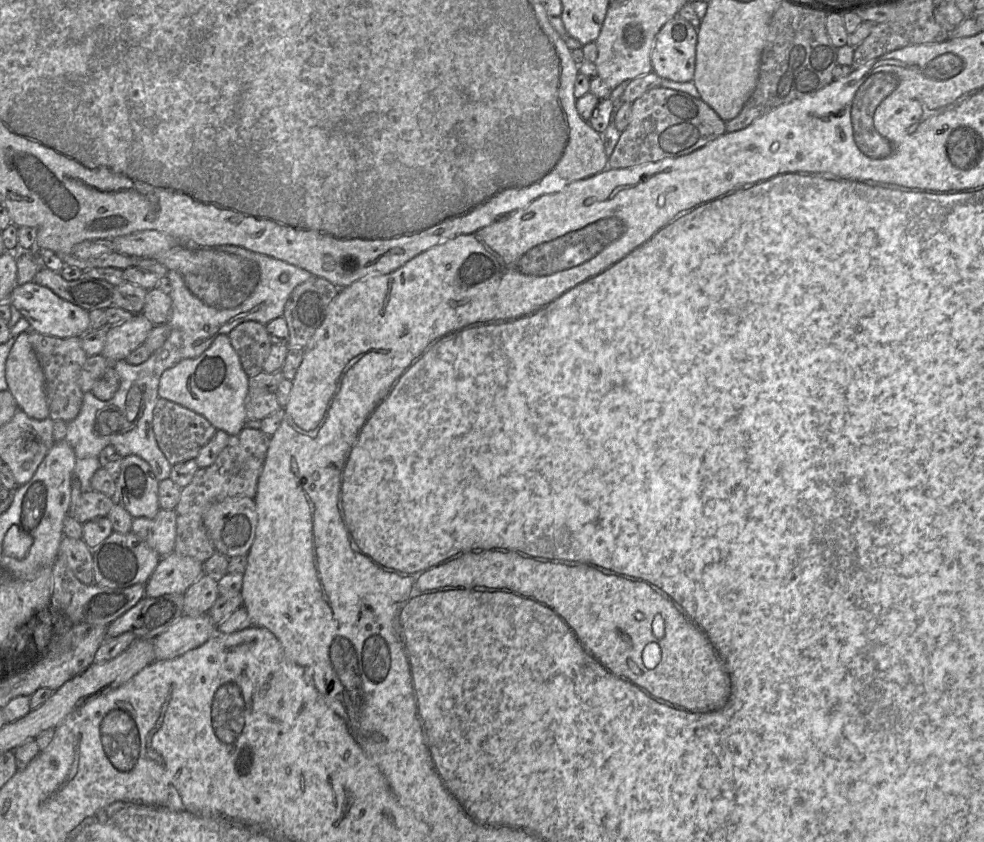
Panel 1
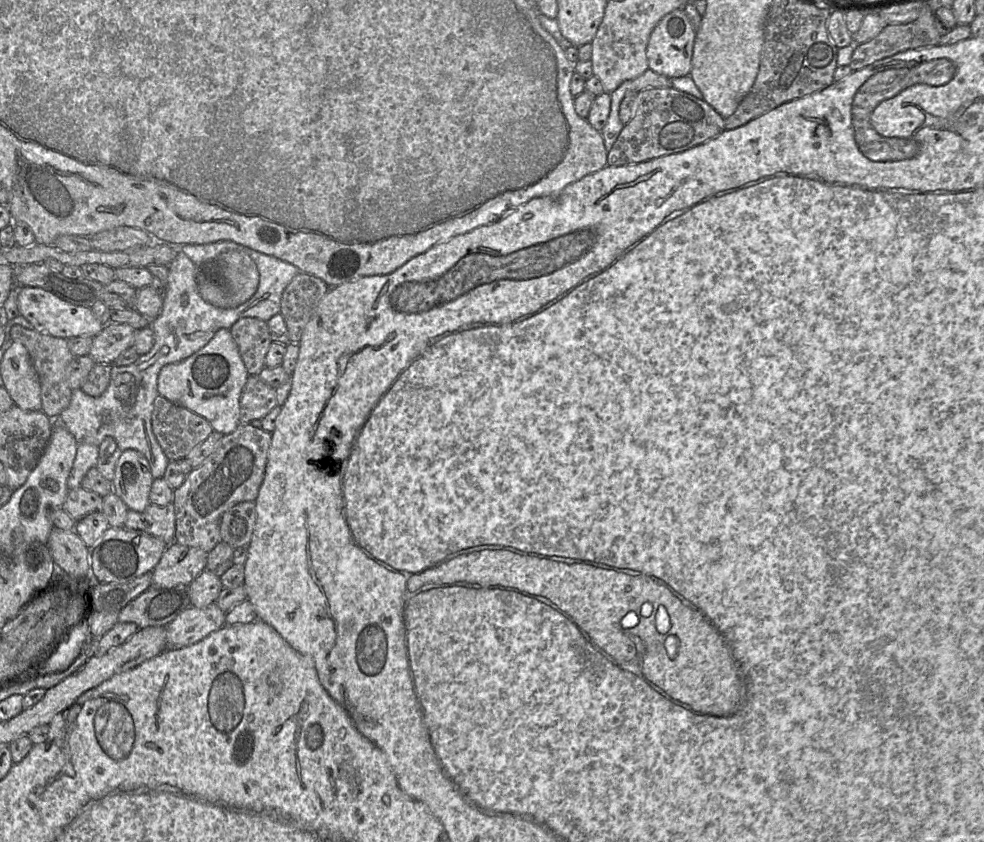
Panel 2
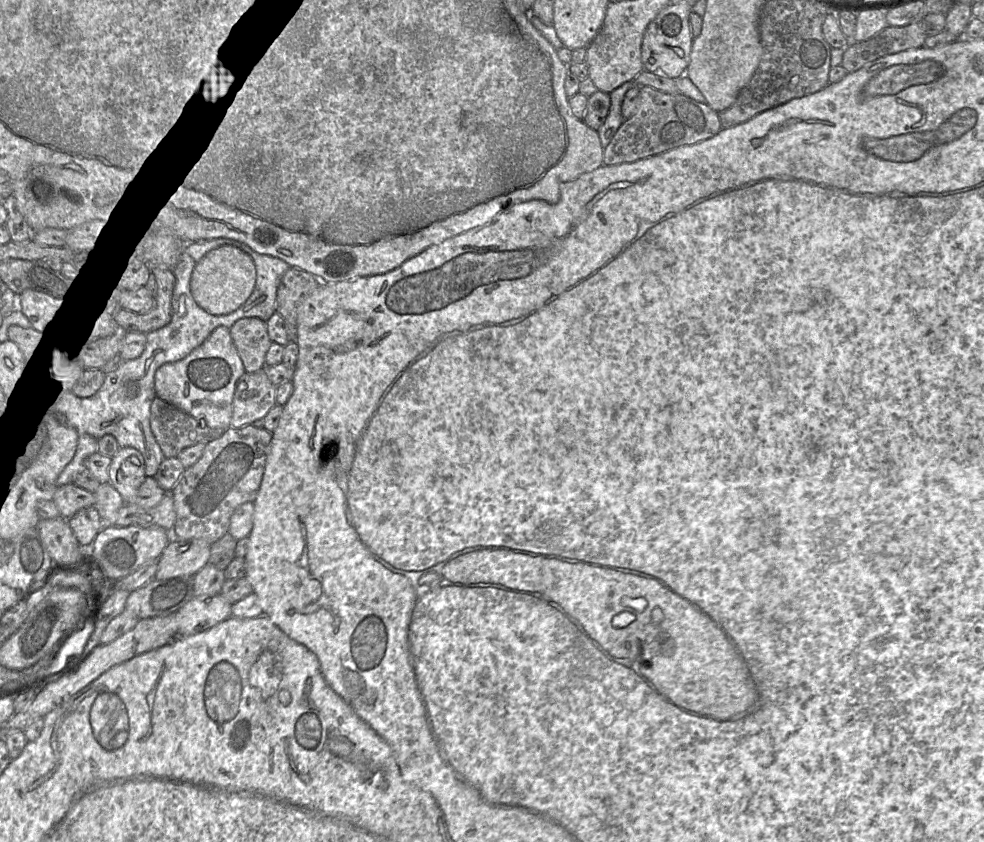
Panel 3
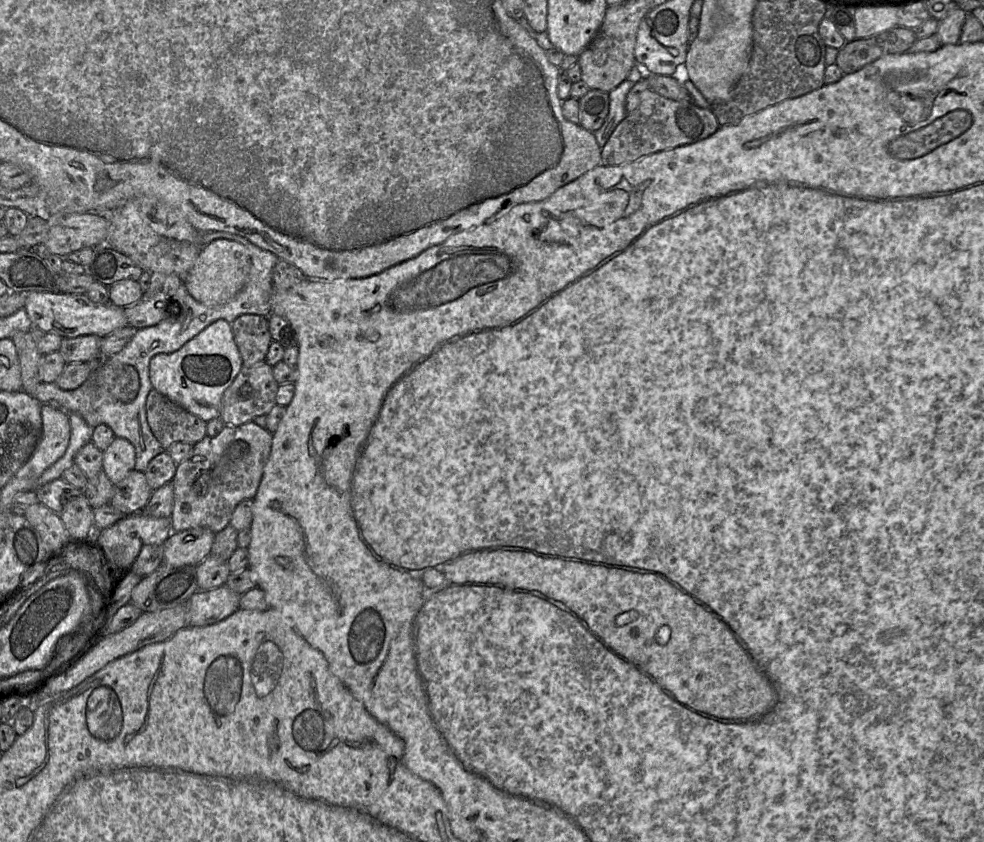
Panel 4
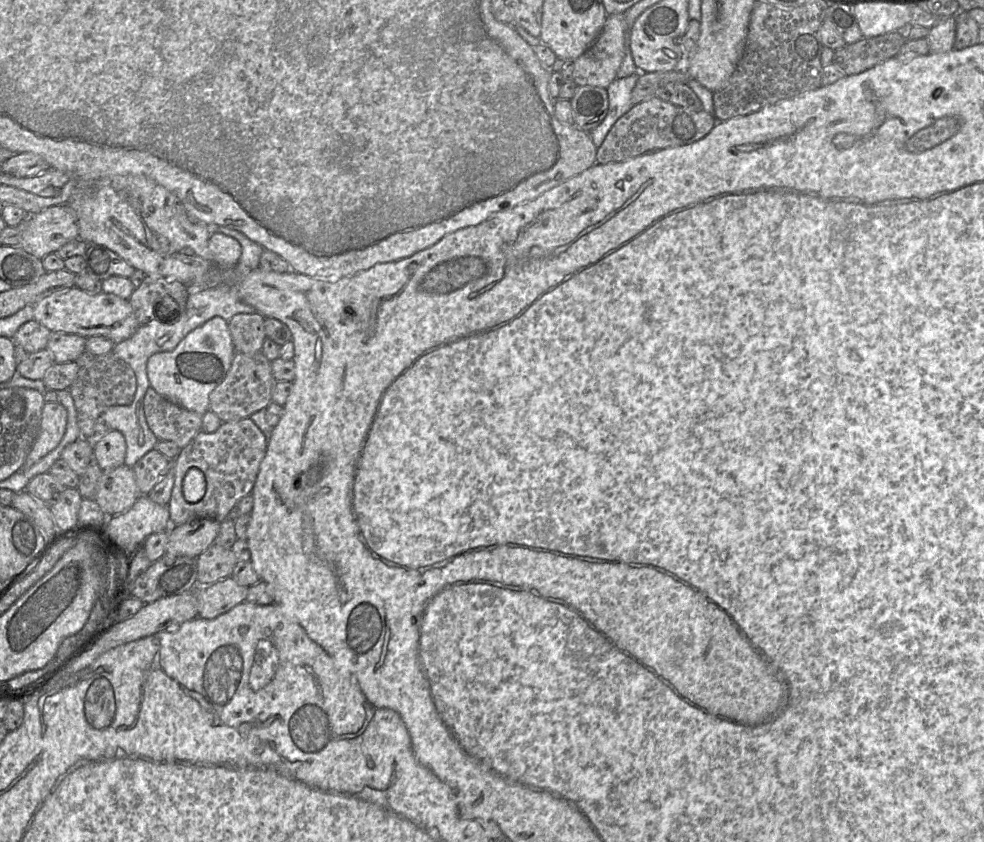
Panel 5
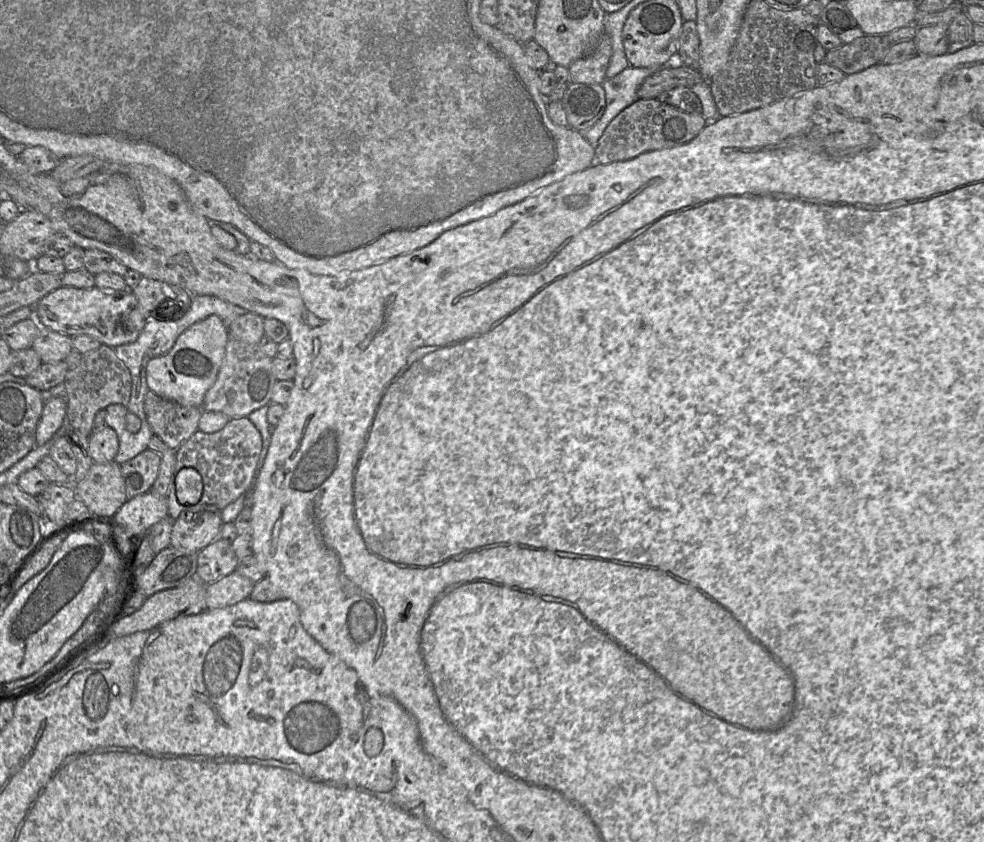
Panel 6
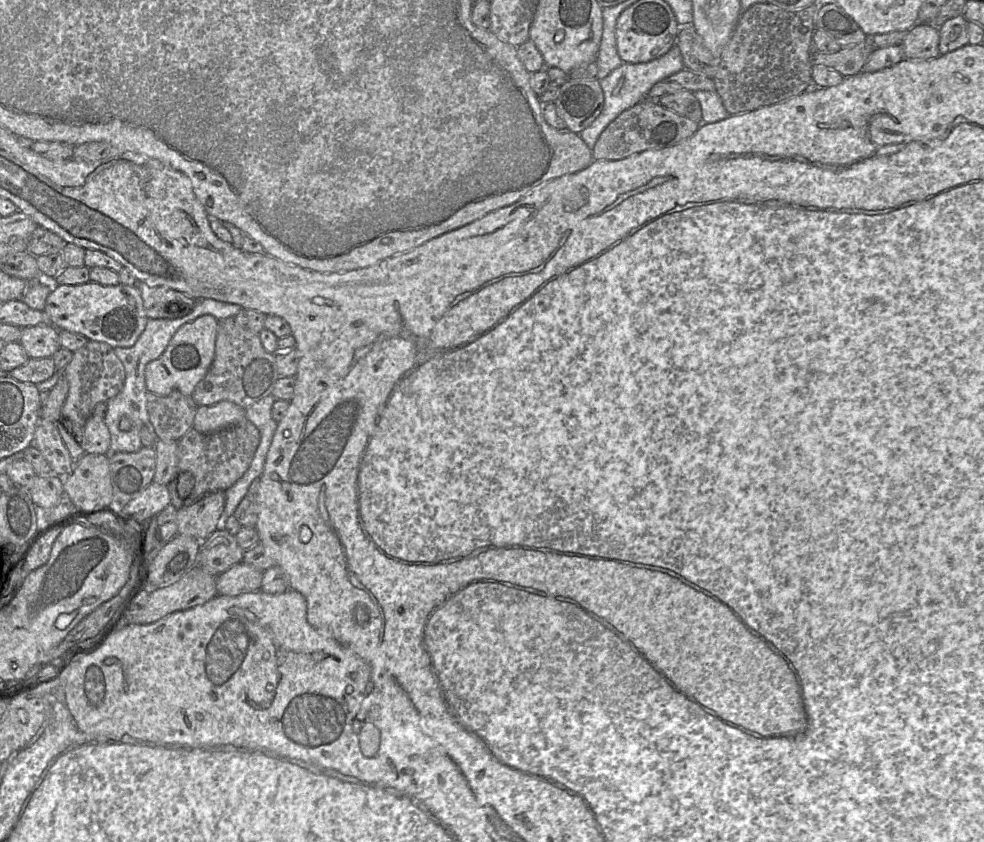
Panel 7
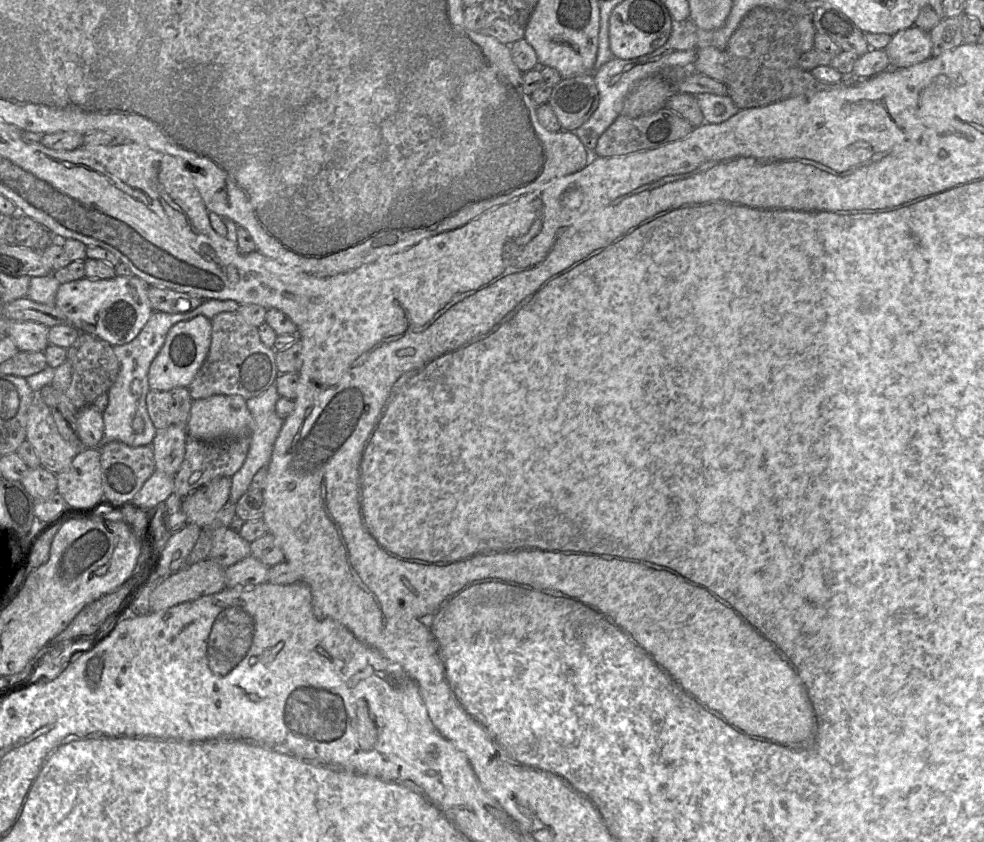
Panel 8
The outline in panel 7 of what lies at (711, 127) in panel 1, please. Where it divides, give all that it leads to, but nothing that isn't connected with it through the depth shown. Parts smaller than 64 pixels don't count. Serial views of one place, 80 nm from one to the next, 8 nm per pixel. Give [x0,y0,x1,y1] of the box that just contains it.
[592,99,700,160]

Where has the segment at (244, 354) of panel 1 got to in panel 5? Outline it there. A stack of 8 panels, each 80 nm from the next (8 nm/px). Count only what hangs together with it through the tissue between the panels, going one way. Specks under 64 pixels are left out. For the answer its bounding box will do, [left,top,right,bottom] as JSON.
[228,312,266,354]

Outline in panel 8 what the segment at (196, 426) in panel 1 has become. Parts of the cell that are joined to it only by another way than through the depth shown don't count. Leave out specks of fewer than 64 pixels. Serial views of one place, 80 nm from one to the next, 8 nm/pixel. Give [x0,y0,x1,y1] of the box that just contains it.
[146,387,193,429]

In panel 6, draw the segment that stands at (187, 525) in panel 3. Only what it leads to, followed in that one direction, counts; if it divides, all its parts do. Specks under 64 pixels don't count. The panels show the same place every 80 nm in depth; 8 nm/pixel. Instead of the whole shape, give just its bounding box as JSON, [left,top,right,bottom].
[168,416,262,520]

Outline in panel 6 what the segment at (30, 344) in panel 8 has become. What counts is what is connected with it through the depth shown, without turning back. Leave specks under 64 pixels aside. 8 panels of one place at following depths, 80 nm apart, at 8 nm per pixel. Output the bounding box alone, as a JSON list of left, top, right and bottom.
[31,327,73,362]

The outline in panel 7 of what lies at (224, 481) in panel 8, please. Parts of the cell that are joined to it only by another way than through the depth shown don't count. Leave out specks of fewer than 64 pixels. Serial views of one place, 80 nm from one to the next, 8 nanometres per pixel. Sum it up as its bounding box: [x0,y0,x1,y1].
[177,491,226,541]

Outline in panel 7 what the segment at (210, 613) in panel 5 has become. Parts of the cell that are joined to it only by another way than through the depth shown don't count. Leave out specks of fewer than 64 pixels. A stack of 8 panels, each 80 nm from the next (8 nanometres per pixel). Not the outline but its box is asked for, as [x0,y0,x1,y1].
[217,563,263,597]

